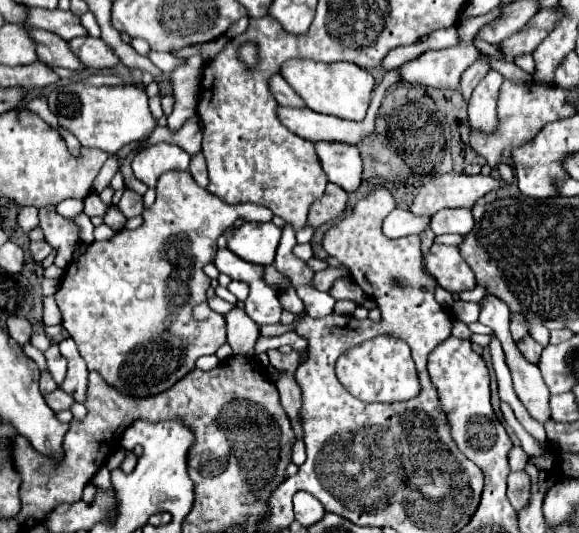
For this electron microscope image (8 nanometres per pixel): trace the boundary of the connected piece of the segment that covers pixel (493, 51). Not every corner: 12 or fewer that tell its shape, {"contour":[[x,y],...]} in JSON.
{"contour":[[481,39],[473,41],[481,52],[496,59],[505,59],[497,45]]}

